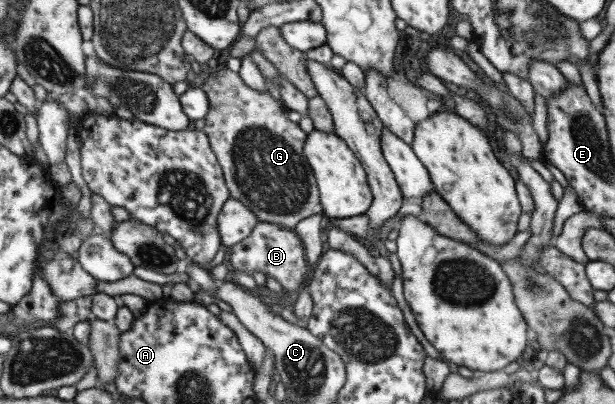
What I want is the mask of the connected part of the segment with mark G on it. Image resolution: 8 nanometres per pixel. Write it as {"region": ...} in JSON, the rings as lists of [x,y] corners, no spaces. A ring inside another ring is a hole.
{"region":[[[224,68],[215,74],[198,82],[208,103],[202,131],[207,135],[210,149],[222,170],[230,198],[243,203],[258,221],[279,224],[287,229],[292,229],[304,217],[322,212],[313,173],[303,154],[306,135],[297,123],[288,119],[288,111],[269,93],[258,93],[244,85],[237,73]]]}

